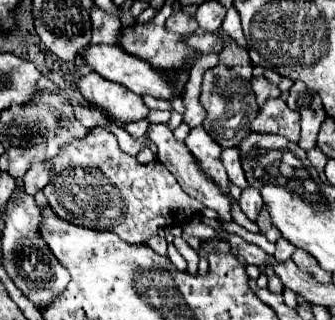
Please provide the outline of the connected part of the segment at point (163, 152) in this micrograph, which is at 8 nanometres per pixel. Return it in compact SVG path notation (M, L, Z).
M151 123L147 135L149 135L149 139L157 145L157 161L163 163L167 169L171 169L171 173L175 175L175 179L177 179L177 183L183 187L183 191L185 191L189 197L201 201L205 207L215 209L215 211L219 213L219 219L231 221L231 203L229 203L229 197L223 197L223 193L219 193L219 187L217 187L211 179L203 177L203 173L199 173L199 165L195 165L195 159L191 157L191 153L189 153L189 149L185 147L185 143L179 143L179 141L173 137L171 129L169 129L167 125L163 125L163 123Z

